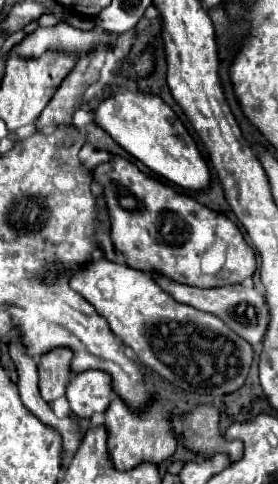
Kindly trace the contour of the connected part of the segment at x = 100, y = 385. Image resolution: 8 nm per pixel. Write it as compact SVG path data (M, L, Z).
M82 371L72 377L66 389L70 409L82 419L90 419L94 413L104 413L112 395L112 377L106 371Z

